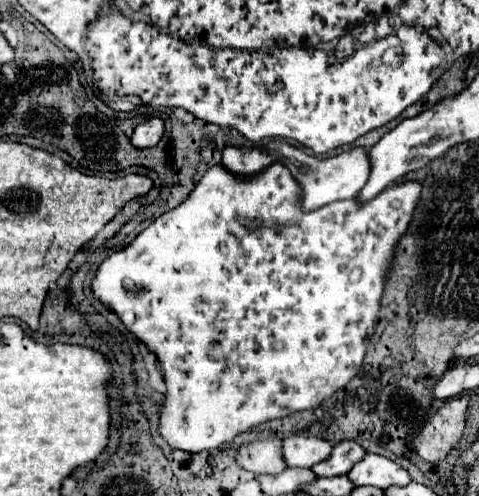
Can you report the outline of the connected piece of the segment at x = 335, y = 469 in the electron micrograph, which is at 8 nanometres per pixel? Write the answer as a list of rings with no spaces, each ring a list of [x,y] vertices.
[[[344,440],[344,442],[334,444],[332,456],[328,460],[316,464],[312,470],[320,478],[348,474],[350,468],[354,468],[354,464],[358,464],[358,460],[362,460],[362,456],[366,456],[366,450],[360,444],[356,444],[352,440]]]

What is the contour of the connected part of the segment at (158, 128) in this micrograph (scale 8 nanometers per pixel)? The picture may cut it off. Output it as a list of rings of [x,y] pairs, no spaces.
[[[150,118],[150,120],[136,126],[130,140],[136,148],[150,148],[150,146],[156,146],[160,142],[162,134],[164,134],[164,120],[162,118]]]

